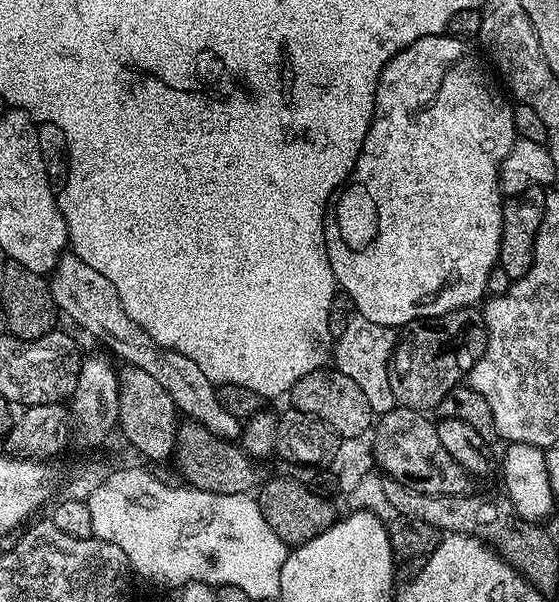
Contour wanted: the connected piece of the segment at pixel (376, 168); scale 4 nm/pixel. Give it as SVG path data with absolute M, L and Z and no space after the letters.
M448 33L428 35L422 39L416 39L411 45L407 45L399 53L395 53L395 57L391 57L391 61L387 61L377 82L373 120L367 129L364 141L361 142L359 157L355 161L349 178L336 192L335 198L329 206L325 208L327 257L331 261L331 269L337 278L338 288L349 298L352 310L358 316L373 321L375 325L401 329L408 324L416 323L418 319L434 319L443 313L458 311L460 307L473 307L477 305L477 302L480 304L486 298L485 290L489 287L493 267L495 271L498 266L497 254L501 248L501 209L503 206L499 165L507 157L514 139L518 138L518 133L513 128L514 104L503 94L502 88L495 82L494 76L492 74L489 76L485 72L486 64L484 62L481 64L477 60L478 52L476 50L473 52L469 47L472 46L466 40L454 39Z

